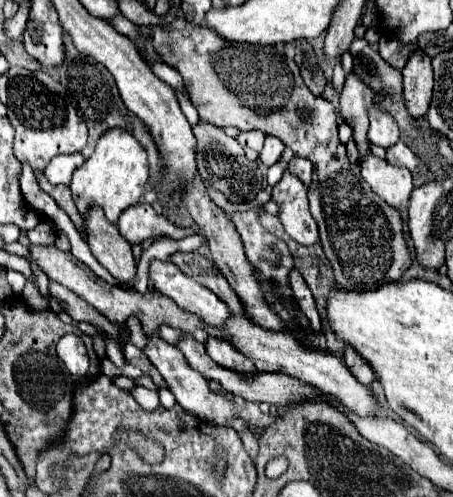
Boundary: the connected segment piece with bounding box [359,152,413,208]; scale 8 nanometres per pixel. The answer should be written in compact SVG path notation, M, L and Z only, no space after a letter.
M373 152L365 154L359 166L365 182L369 182L373 192L385 198L385 202L397 208L409 202L413 182L411 182L411 172L407 168L393 166L385 158L377 158Z

